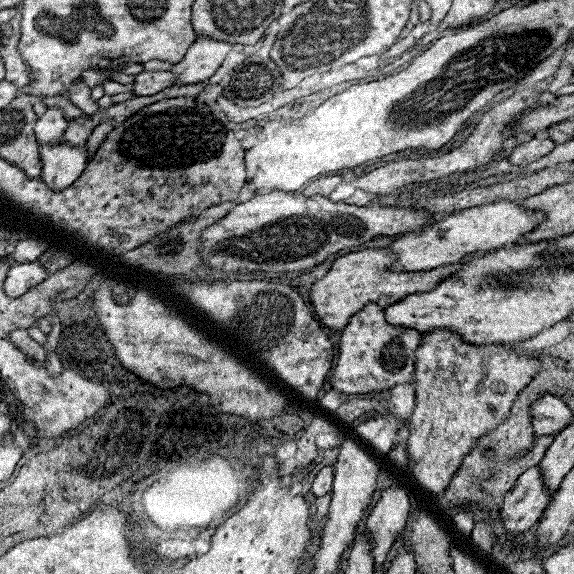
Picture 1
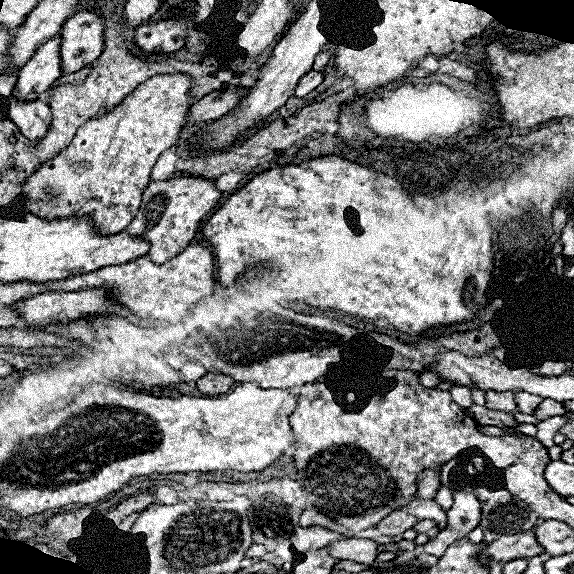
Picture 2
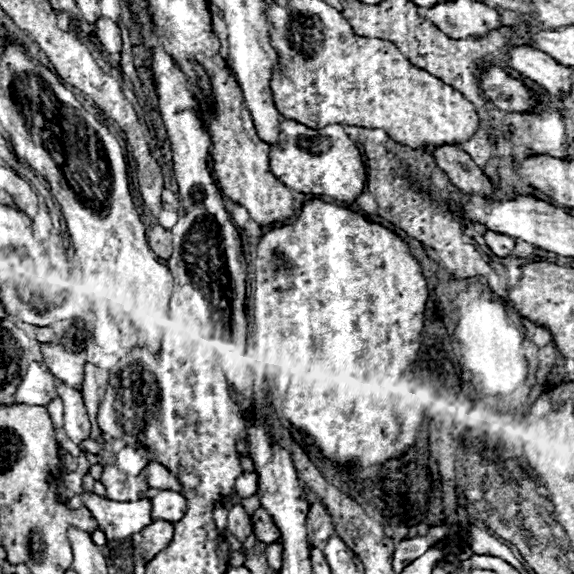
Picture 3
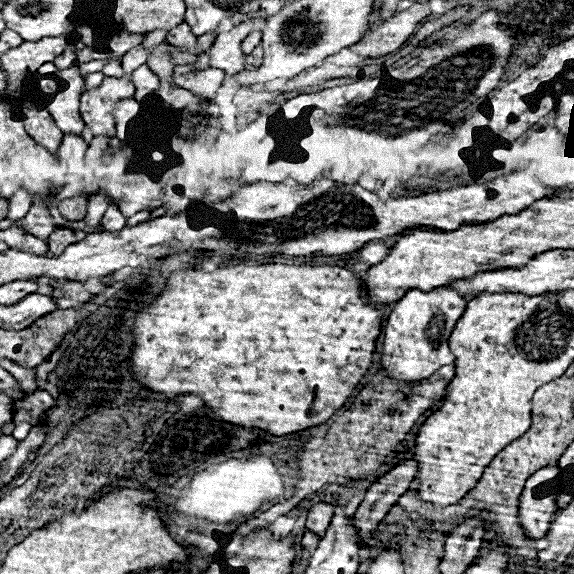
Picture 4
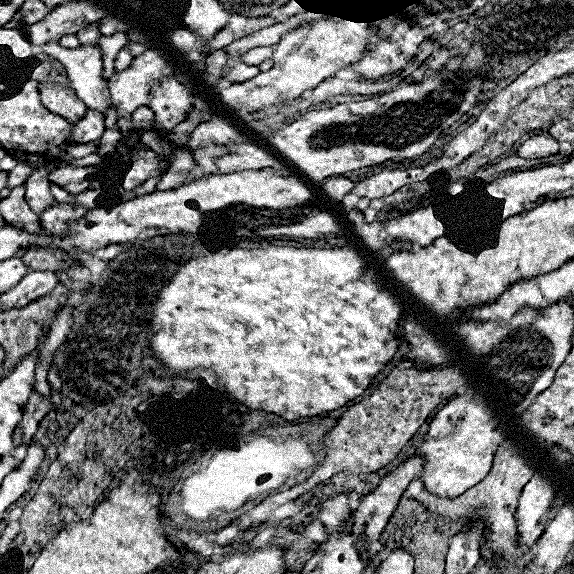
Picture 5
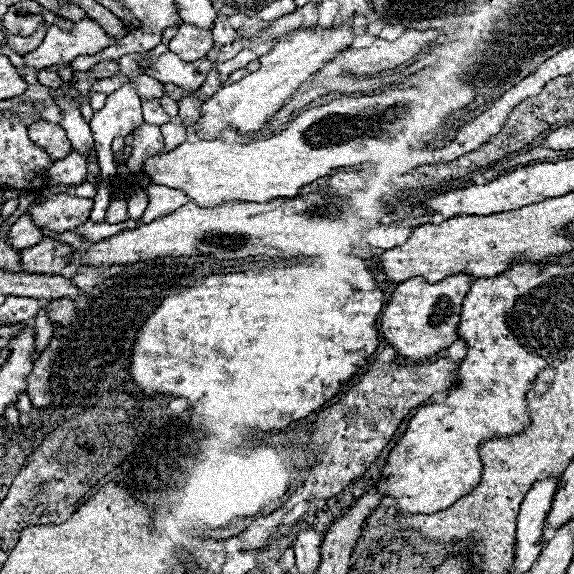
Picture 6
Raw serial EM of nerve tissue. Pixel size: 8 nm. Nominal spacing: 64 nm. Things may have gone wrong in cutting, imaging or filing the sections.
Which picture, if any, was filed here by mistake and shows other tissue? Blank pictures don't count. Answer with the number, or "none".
none

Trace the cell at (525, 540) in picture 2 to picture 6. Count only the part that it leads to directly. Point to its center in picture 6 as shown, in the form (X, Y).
(59, 47)

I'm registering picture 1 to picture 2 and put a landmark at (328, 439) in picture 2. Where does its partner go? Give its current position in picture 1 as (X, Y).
(204, 166)

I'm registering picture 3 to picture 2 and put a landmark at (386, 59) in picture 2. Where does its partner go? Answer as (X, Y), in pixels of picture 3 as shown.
(536, 308)

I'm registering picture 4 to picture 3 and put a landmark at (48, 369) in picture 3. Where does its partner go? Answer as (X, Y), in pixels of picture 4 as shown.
(218, 33)

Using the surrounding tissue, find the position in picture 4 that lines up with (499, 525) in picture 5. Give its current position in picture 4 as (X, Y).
(495, 534)

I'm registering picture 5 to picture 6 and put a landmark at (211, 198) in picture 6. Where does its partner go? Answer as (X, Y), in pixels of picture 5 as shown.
(237, 174)

